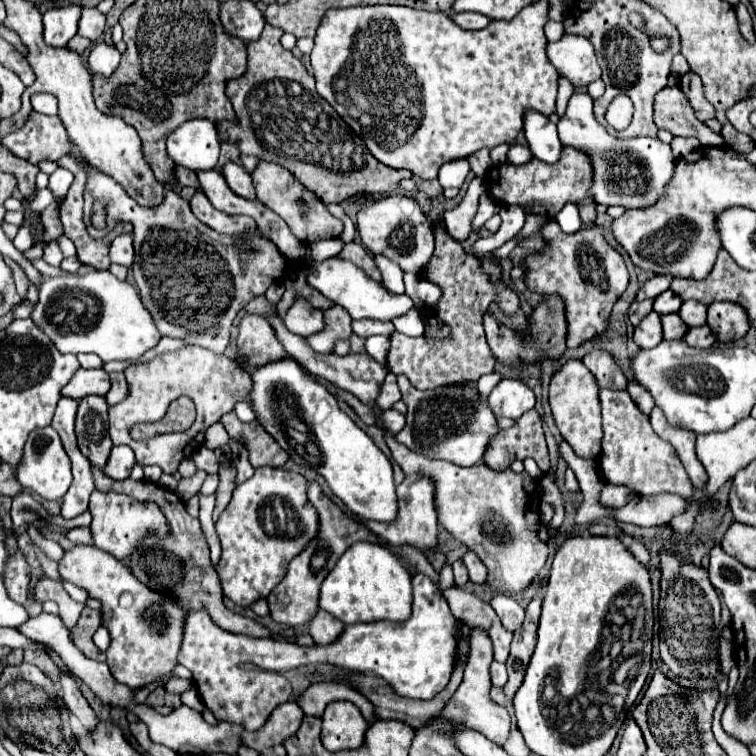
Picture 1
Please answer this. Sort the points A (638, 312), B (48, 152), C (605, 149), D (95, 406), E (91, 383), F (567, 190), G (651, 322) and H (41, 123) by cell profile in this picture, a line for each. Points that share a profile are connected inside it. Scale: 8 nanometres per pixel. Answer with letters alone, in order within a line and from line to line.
A
B H
C
D
E
F
G

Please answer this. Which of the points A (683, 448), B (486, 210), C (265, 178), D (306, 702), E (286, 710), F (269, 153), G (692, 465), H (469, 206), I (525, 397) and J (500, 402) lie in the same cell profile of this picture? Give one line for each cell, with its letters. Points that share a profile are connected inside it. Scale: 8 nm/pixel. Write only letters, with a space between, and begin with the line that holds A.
A G
B
C
D
E
F
H
I J

